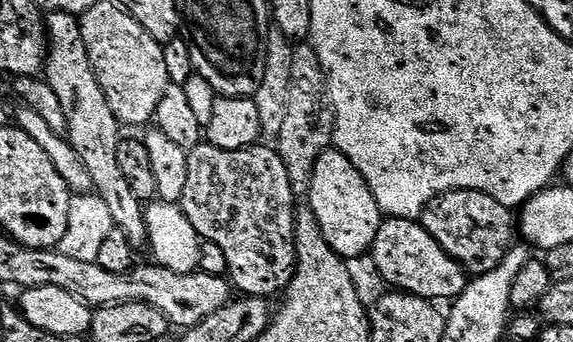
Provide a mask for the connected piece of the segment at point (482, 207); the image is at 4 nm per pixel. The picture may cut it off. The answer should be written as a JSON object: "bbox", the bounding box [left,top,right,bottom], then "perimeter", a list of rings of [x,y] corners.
{"bbox":[419,191,515,276],"perimeter":[[[448,191],[437,195],[425,206],[419,222],[456,263],[474,276],[495,269],[515,243],[514,212],[482,191]]]}

